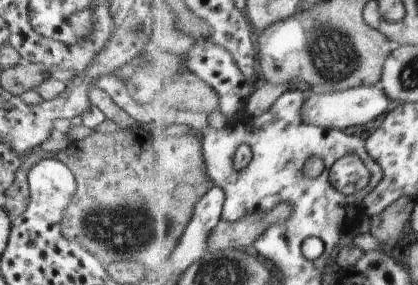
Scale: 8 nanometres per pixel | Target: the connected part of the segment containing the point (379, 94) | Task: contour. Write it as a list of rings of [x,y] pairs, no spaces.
[[[381,84],[364,85],[347,91],[320,93],[319,95],[311,92],[303,113],[305,121],[311,125],[344,130],[349,126],[368,124],[372,120],[378,120],[380,116],[385,118],[392,112],[390,106],[392,106],[392,99]]]

